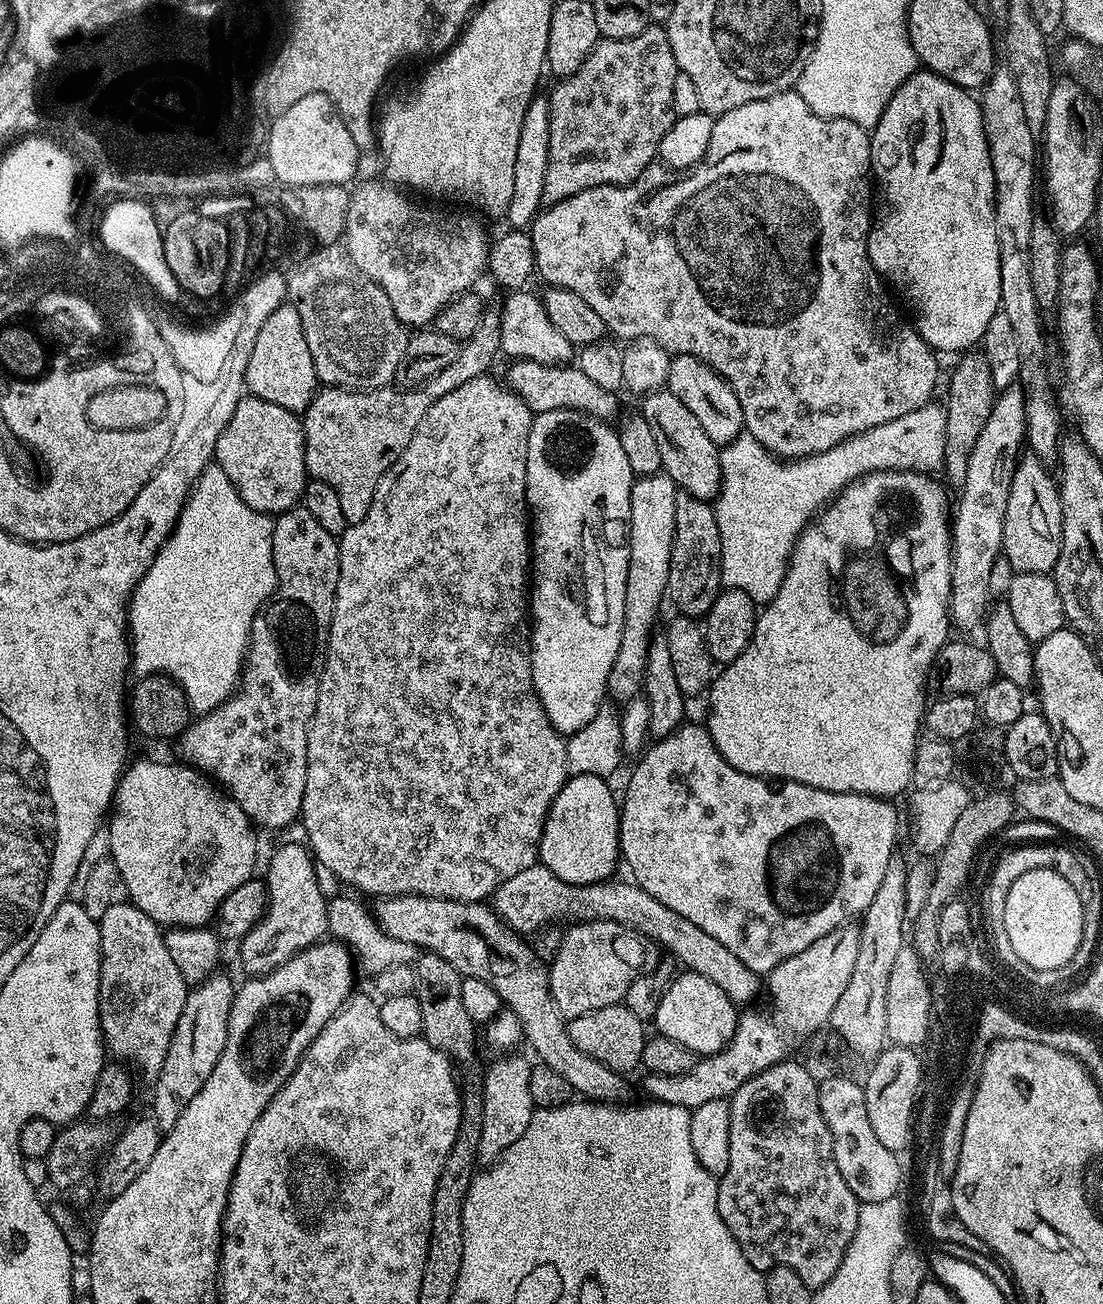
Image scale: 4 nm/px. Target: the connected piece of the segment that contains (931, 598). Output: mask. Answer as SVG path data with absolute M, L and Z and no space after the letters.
M886 468L878 472L865 472L857 480L851 480L851 482L844 485L832 497L827 507L819 513L818 518L813 519L811 523L800 529L796 537L796 543L792 545L792 556L788 559L788 569L784 572L778 594L774 594L774 598L767 601L759 609L756 625L754 626L754 634L750 638L746 650L742 650L742 654L738 654L738 658L734 658L734 662L725 664L719 669L718 675L713 679L706 693L706 699L708 699L708 720L706 719L708 733L712 736L712 741L718 750L718 754L722 754L722 758L726 758L726 762L730 762L730 766L734 766L734 770L745 772L751 776L762 776L773 782L793 780L799 784L814 786L815 788L830 790L831 792L853 792L854 794L866 794L867 796L878 796L881 798L896 798L892 796L898 795L907 784L911 785L913 783L914 750L916 749L916 741L921 739L922 736L922 721L926 707L924 692L926 693L928 671L932 669L932 663L936 660L940 647L947 644L950 639L950 633L948 633L948 628L950 629L948 599L950 598L950 566L952 565L950 504L948 508L948 496L944 493L945 485L943 483L940 485L936 479L935 475L926 472L901 472L894 468Z

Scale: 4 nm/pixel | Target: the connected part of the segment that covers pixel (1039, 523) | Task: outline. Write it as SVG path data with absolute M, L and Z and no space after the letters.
M1024 454L1016 461L1006 502L1002 526L1003 559L1010 562L1013 573L1051 573L1058 560L1062 534L1062 506L1057 481L1047 472L1045 465L1034 455Z

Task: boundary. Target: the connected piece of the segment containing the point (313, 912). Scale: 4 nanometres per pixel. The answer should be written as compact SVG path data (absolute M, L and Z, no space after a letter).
M284 842L284 845L268 860L268 906L264 917L254 930L239 941L240 964L252 976L263 976L265 972L282 966L294 954L325 939L328 929L328 900L320 889L316 877L317 865L314 856L303 843Z

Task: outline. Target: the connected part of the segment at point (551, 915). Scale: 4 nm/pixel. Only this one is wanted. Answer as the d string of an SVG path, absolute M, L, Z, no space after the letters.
M537 862L526 870L518 870L514 878L506 878L506 882L502 882L502 886L498 886L492 893L490 904L504 923L521 934L529 934L551 920L613 920L627 928L636 929L649 941L657 940L678 963L684 964L680 966L689 972L702 974L702 978L710 978L710 982L714 982L718 990L726 993L733 1004L748 1006L755 1001L752 999L759 992L761 995L762 980L758 973L738 962L738 958L730 954L730 950L726 950L718 938L706 934L702 926L694 926L690 918L682 918L682 914L670 910L670 906L662 906L658 898L650 898L650 894L646 894L646 890L639 888L631 879L616 879L609 878L598 884L571 884L562 882L558 874Z

